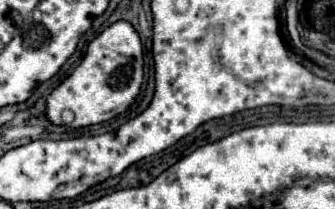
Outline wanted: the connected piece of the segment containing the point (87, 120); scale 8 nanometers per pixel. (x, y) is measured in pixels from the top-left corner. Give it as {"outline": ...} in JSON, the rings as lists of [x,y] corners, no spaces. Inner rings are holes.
{"outline":[[[117,21],[97,35],[83,57],[81,65],[69,75],[49,97],[47,117],[55,125],[87,127],[103,123],[123,113],[139,95],[143,83],[143,49],[135,27],[129,21]],[[71,111],[75,117],[71,123],[63,121],[63,113]]]}

